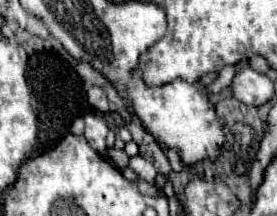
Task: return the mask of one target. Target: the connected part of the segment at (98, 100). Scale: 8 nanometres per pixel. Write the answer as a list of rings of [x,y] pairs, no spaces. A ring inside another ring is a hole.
[[[91,86],[91,88],[87,90],[87,102],[89,102],[95,110],[99,110],[99,112],[107,112],[107,110],[109,110],[109,100],[107,100],[103,88],[99,88],[99,86]]]

